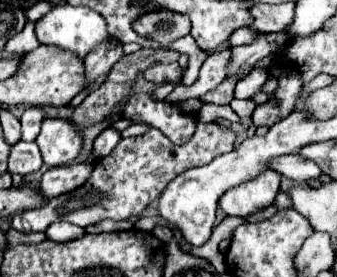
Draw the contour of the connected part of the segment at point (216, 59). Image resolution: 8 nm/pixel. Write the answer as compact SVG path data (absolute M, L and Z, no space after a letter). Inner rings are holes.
M230 49L210 53L208 59L204 61L202 69L200 69L200 75L198 75L196 83L190 85L190 87L176 87L176 91L182 89L180 97L176 95L176 99L192 99L192 97L200 99L202 95L206 95L208 91L218 87L226 79L228 61L230 61Z

